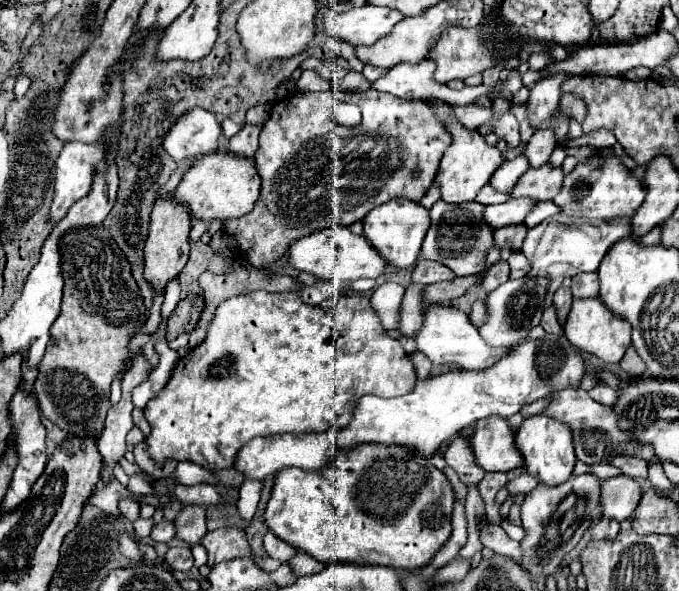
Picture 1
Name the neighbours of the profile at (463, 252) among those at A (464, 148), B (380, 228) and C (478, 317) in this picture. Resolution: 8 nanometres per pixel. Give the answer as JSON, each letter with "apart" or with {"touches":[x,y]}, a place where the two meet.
{"A":{"touches":[455,203]},"B":{"touches":[425,234]},"C":"apart"}

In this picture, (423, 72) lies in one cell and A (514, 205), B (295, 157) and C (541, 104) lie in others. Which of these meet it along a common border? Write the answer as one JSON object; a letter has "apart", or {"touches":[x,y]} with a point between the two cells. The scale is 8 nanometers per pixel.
{"A":"apart","B":{"touches":[389,93]},"C":"apart"}

